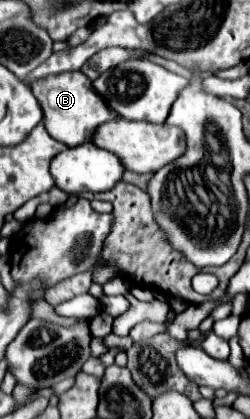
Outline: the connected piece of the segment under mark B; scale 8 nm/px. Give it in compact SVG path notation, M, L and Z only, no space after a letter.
M82 72L48 76L48 80L36 80L36 84L32 84L30 88L44 110L44 126L48 128L48 132L52 132L52 138L68 146L92 142L98 126L118 118L118 114L108 108L104 98L92 88L92 80L88 80L88 76L84 76Z

